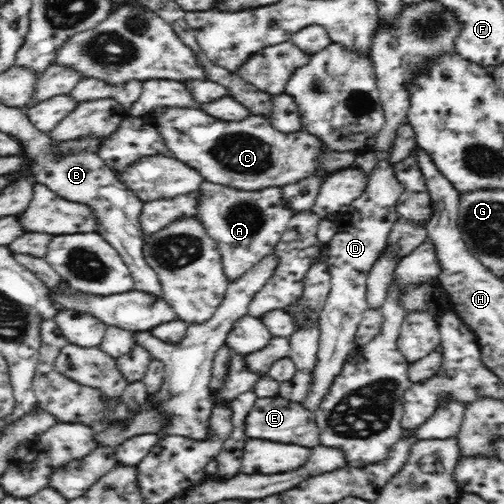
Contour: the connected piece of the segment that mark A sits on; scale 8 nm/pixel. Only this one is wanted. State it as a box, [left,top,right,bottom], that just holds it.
[197,181,294,282]

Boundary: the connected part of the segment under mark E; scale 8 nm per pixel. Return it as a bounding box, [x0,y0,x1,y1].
[245,396,320,448]

